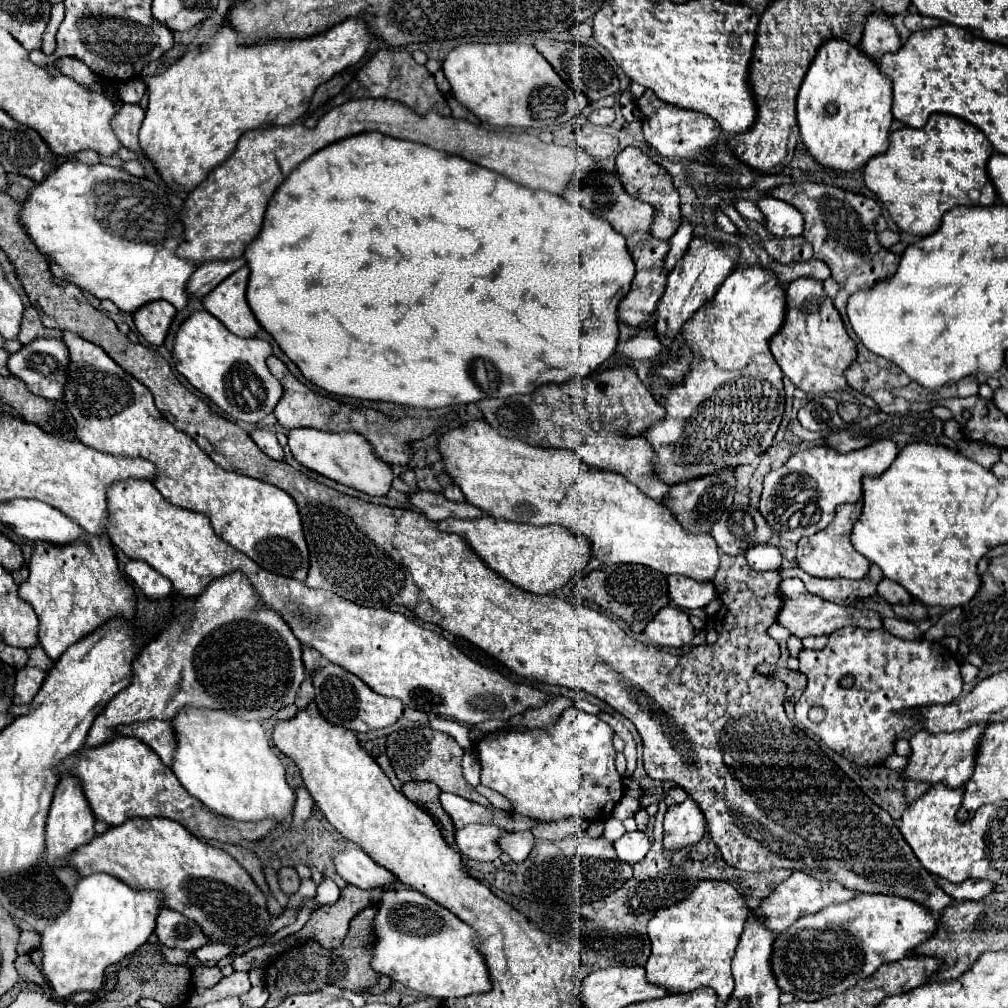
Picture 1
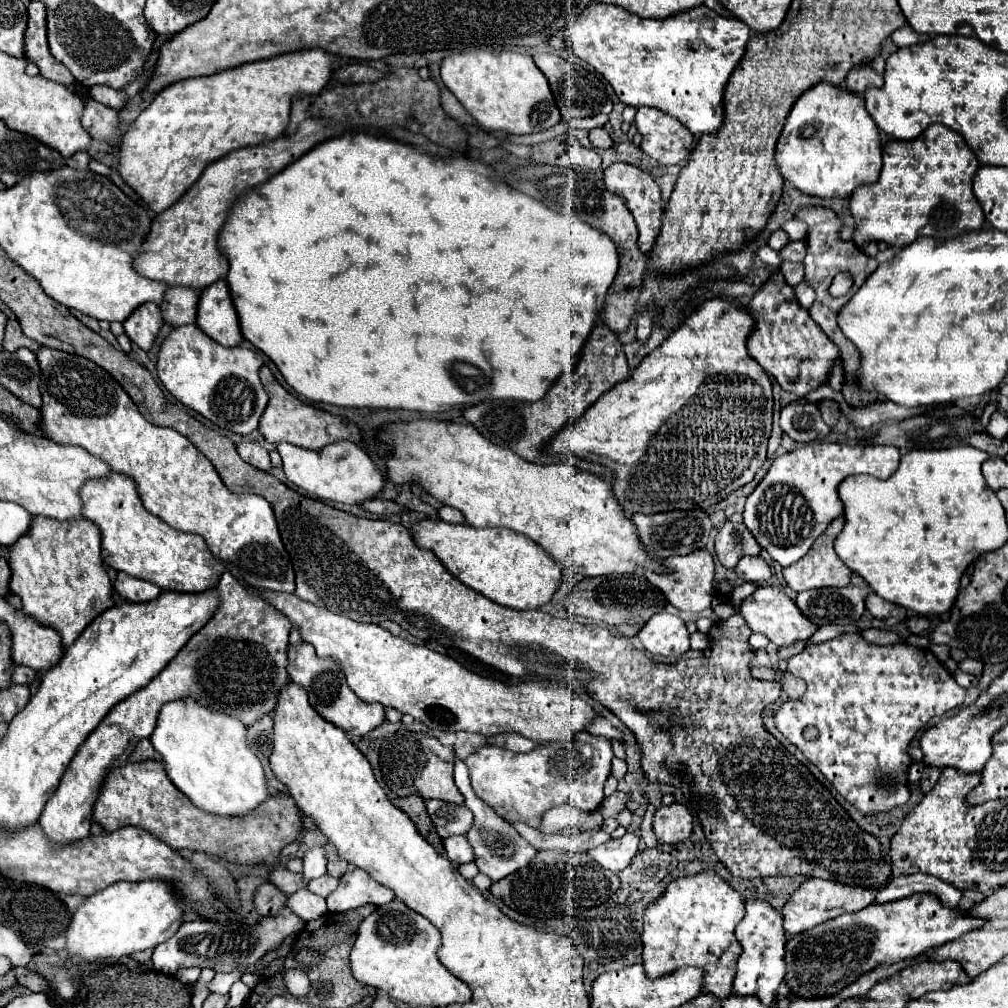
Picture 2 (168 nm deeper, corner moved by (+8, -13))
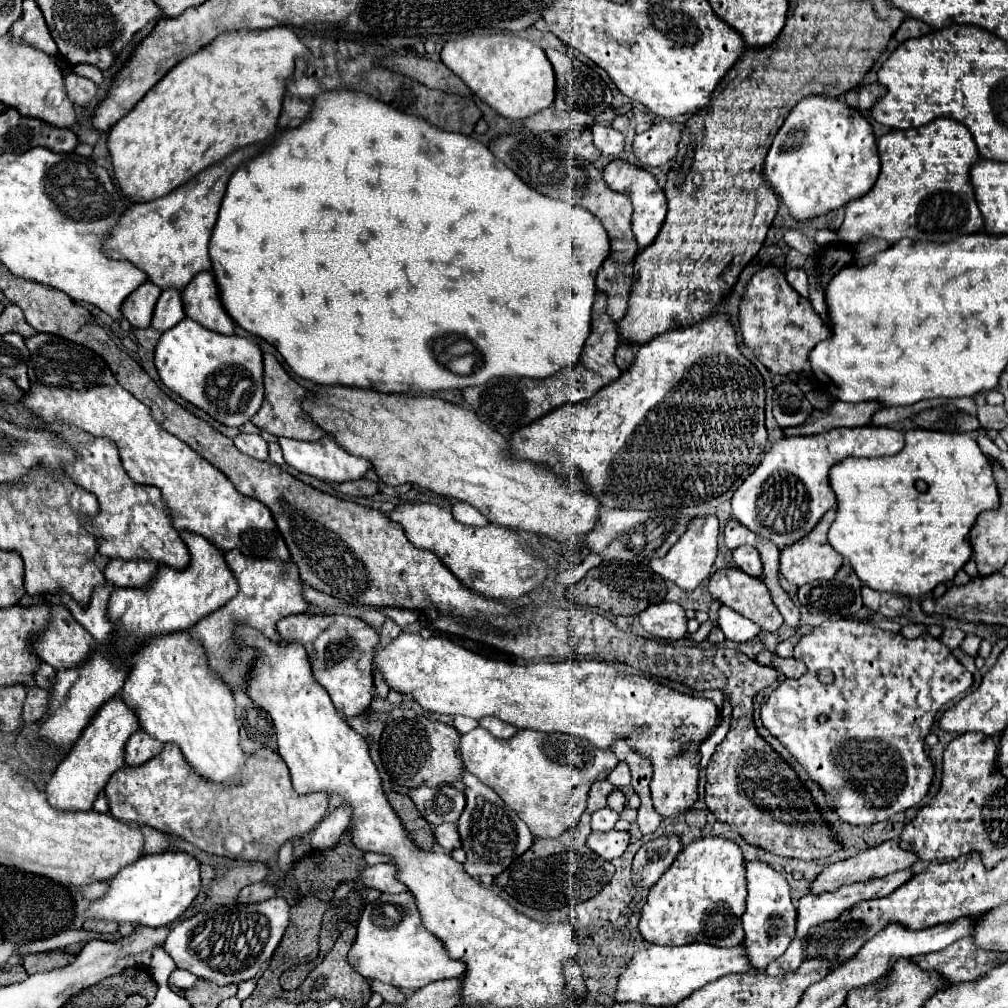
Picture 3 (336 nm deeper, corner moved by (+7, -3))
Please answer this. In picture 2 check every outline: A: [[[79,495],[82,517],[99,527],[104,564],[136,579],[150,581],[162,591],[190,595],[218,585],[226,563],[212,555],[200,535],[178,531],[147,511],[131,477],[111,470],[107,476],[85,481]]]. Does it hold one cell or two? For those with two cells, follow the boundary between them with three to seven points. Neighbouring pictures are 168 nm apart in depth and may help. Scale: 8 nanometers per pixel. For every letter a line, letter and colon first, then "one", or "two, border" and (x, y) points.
A: one

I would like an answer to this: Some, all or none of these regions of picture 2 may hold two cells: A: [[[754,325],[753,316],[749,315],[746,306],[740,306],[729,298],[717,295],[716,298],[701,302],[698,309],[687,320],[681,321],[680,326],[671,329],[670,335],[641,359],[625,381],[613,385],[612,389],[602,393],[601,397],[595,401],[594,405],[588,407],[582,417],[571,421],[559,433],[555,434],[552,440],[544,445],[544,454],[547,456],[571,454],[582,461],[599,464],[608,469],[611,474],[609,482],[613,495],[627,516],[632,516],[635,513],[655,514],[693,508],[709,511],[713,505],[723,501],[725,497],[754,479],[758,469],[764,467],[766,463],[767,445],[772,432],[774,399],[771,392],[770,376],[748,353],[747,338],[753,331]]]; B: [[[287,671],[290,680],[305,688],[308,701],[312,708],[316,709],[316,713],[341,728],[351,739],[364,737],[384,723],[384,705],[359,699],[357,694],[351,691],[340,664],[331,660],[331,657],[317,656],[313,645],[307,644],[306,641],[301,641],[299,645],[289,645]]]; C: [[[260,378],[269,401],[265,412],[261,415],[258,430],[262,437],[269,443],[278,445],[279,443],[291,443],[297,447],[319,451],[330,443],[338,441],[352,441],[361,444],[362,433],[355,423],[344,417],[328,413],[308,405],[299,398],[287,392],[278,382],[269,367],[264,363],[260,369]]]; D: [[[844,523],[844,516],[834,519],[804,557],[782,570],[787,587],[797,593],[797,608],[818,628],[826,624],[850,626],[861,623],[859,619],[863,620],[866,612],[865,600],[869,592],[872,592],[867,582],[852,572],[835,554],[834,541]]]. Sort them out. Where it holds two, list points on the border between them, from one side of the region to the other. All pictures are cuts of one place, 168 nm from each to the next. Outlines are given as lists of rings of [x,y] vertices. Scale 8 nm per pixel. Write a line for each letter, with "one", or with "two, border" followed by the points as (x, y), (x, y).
A: one
B: one
C: one
D: two, border (852, 572), (846, 585), (811, 588), (797, 594)

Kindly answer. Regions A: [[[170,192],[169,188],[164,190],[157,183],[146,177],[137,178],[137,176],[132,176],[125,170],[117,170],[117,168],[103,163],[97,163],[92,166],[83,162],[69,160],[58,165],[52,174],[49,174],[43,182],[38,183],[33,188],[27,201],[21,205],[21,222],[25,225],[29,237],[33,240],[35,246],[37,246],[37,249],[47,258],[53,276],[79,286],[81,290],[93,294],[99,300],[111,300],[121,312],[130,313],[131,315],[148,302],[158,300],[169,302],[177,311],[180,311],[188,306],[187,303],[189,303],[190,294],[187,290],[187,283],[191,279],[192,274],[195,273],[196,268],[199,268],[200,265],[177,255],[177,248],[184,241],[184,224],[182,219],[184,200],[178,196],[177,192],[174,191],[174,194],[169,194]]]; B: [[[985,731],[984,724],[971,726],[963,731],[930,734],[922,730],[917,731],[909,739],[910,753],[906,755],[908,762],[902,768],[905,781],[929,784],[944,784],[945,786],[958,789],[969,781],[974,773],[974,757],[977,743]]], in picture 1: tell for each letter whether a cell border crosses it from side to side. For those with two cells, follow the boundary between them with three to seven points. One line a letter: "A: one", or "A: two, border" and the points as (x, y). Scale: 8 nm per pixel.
A: one
B: one

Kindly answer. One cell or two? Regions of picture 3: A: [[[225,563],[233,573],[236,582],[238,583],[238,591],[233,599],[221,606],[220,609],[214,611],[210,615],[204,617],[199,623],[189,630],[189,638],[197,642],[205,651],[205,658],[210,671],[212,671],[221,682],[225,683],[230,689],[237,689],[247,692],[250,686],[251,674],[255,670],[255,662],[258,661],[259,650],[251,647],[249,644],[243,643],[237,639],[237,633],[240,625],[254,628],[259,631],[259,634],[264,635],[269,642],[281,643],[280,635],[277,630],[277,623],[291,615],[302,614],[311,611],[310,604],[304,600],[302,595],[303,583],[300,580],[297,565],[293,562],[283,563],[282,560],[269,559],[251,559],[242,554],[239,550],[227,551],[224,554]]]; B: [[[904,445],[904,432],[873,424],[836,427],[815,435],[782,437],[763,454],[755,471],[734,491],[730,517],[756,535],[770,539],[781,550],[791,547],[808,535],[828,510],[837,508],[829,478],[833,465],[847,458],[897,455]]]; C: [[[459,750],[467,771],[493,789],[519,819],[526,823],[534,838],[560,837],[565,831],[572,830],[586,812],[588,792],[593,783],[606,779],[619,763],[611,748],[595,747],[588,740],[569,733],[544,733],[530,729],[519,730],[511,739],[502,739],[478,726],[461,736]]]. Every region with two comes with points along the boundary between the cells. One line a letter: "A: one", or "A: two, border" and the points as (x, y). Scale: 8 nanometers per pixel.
A: one
B: one
C: one

